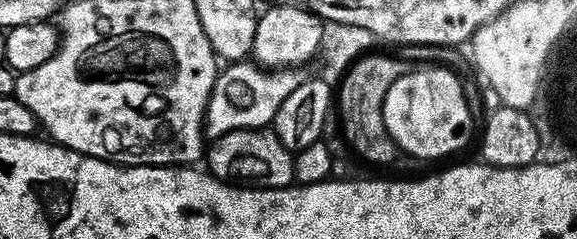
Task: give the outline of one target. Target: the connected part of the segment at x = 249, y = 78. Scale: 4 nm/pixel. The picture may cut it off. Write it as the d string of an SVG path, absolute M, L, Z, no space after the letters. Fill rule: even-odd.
M243 59L230 64L219 72L216 83L212 87L212 95L208 99L204 133L213 139L228 131L237 129L260 129L269 126L274 120L276 111L280 111L280 103L300 87L304 79L301 68L263 69L261 65L250 59Z

